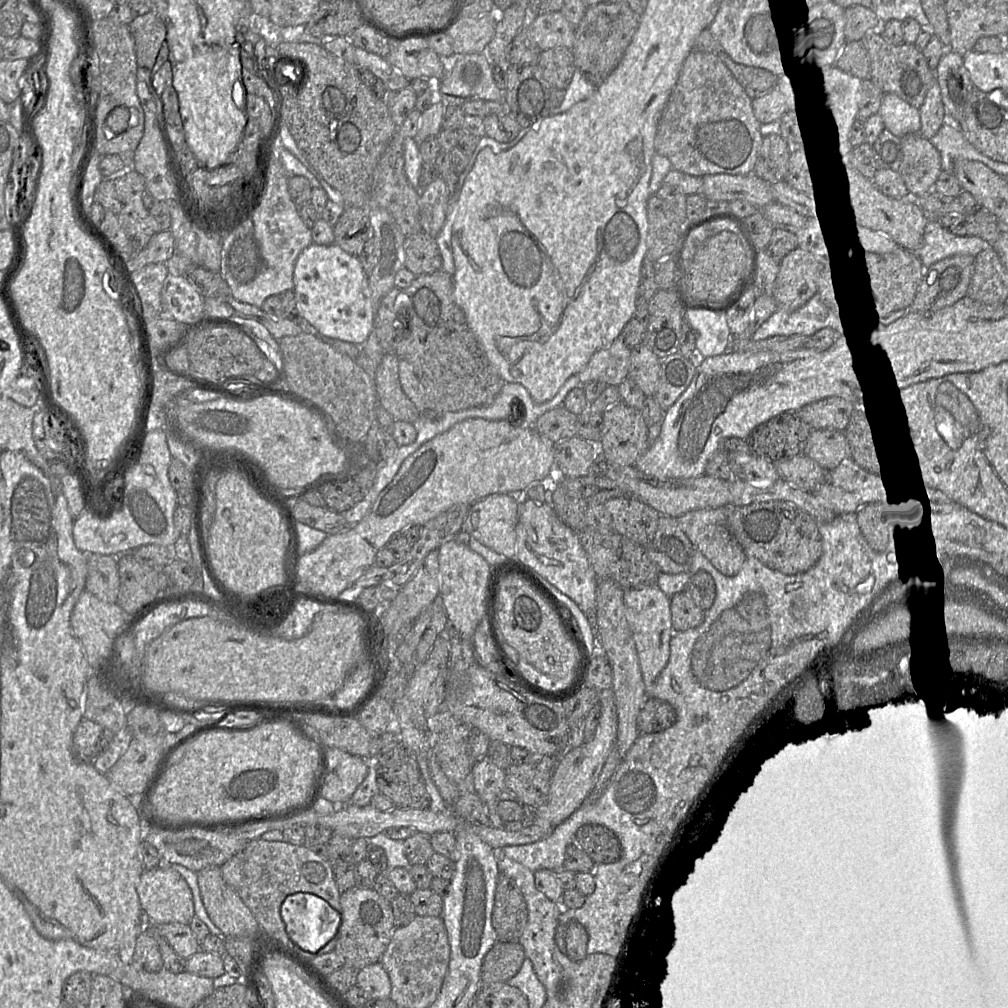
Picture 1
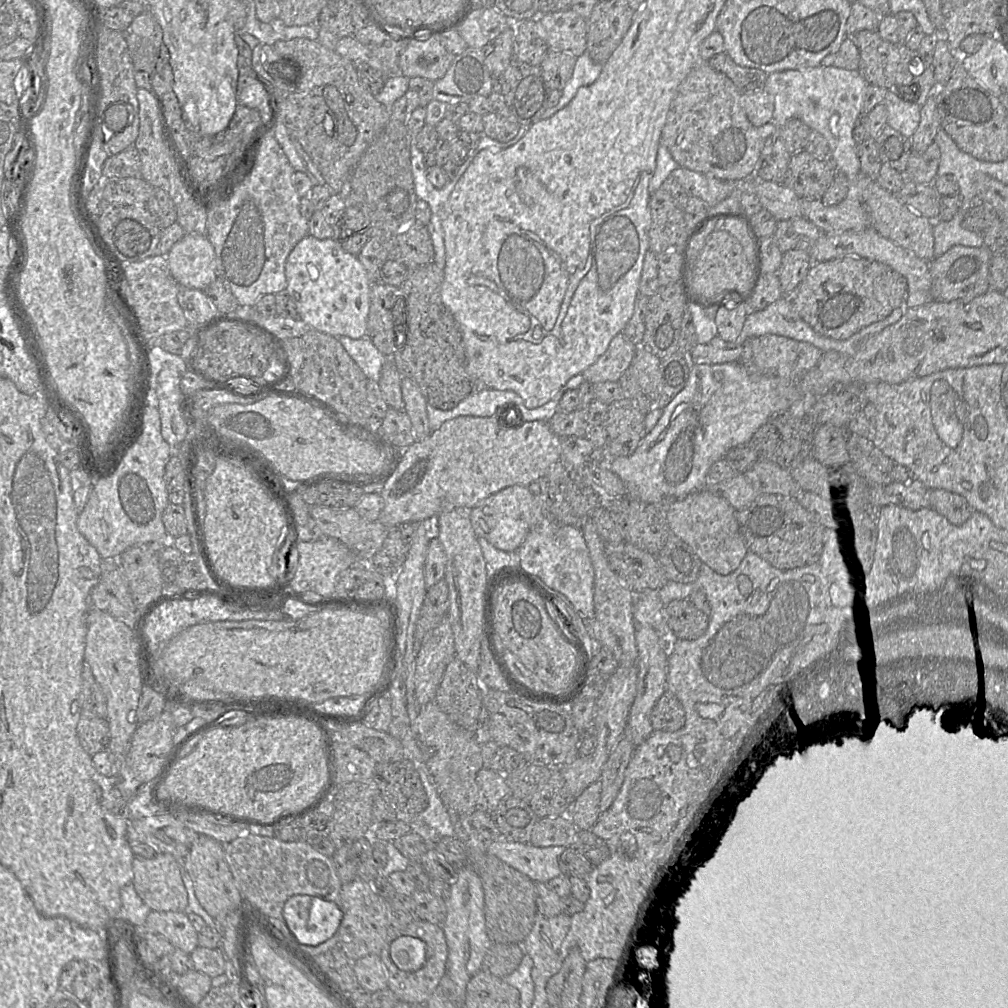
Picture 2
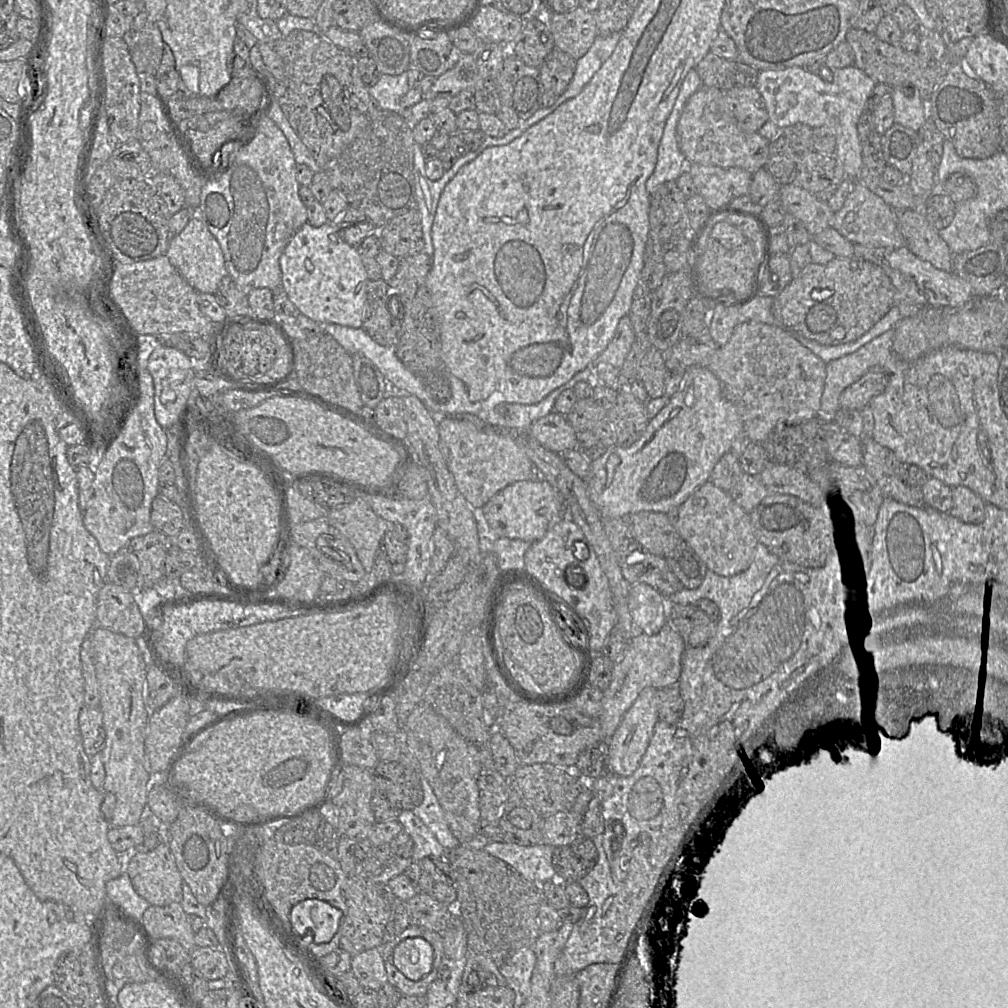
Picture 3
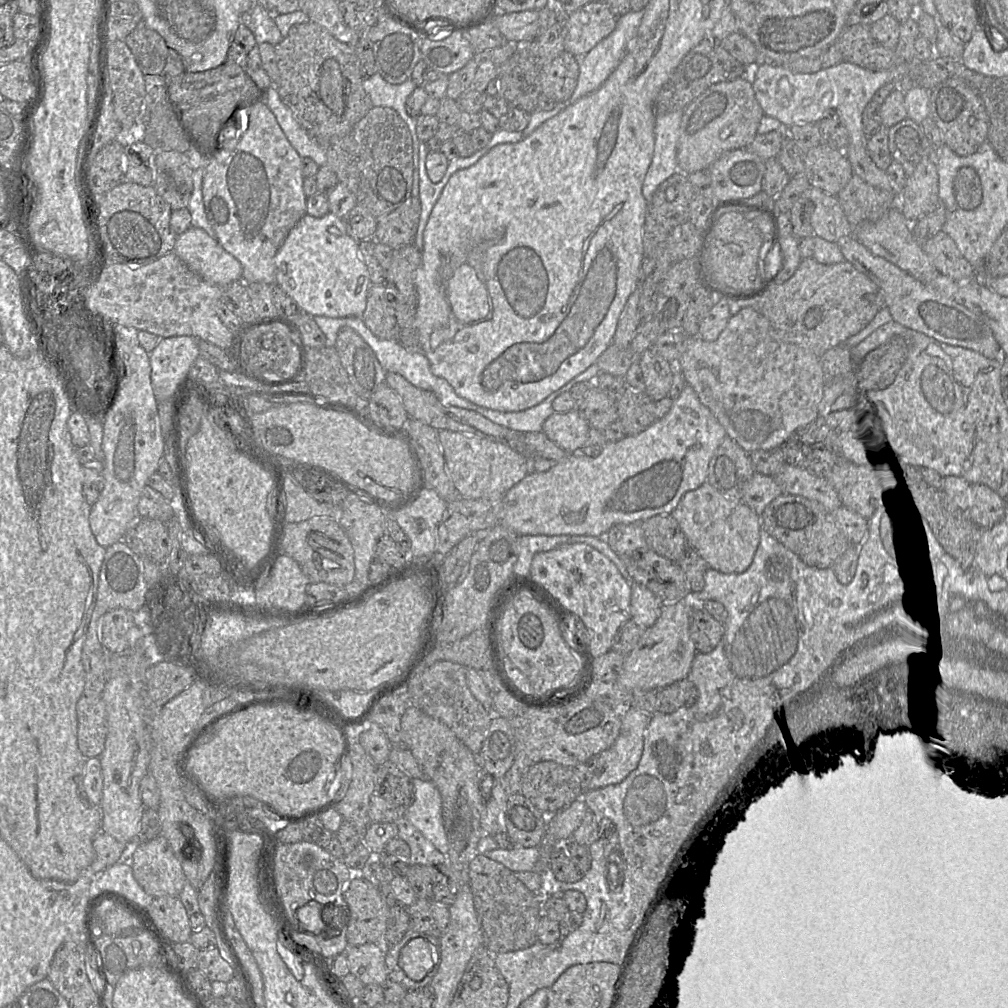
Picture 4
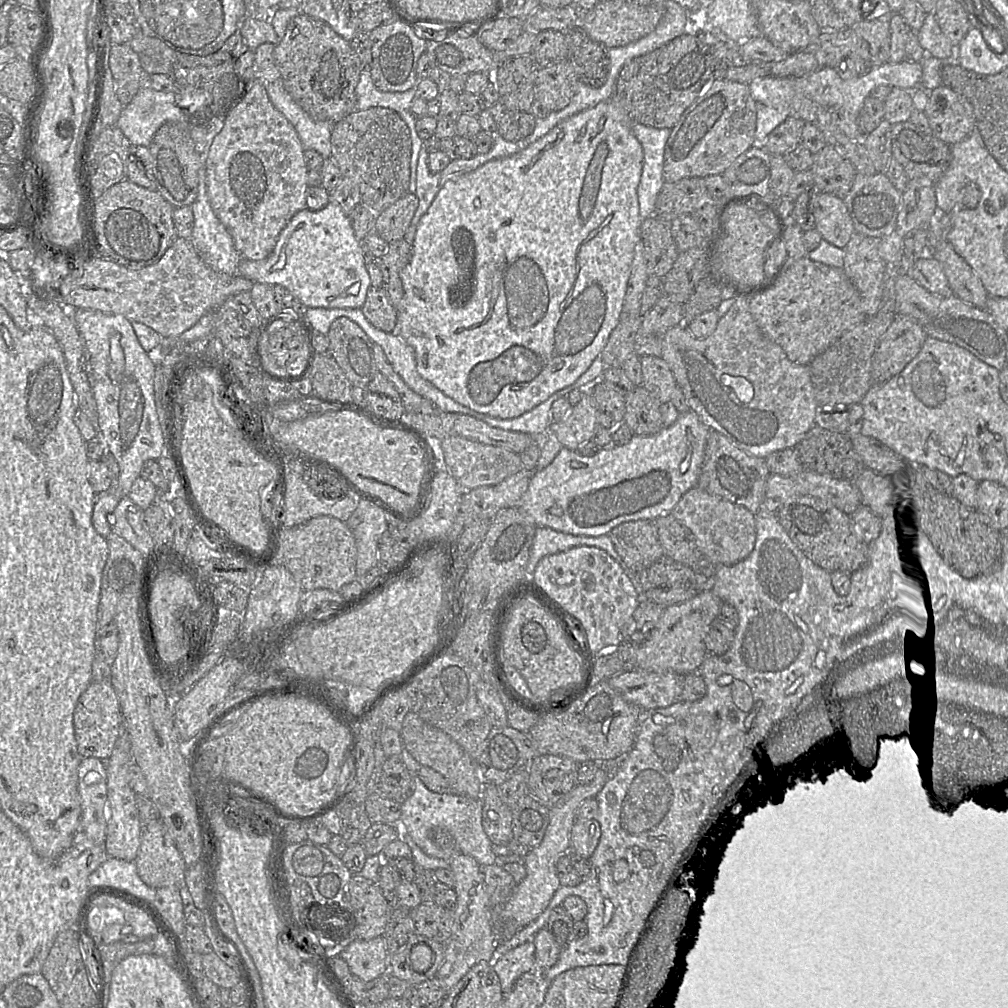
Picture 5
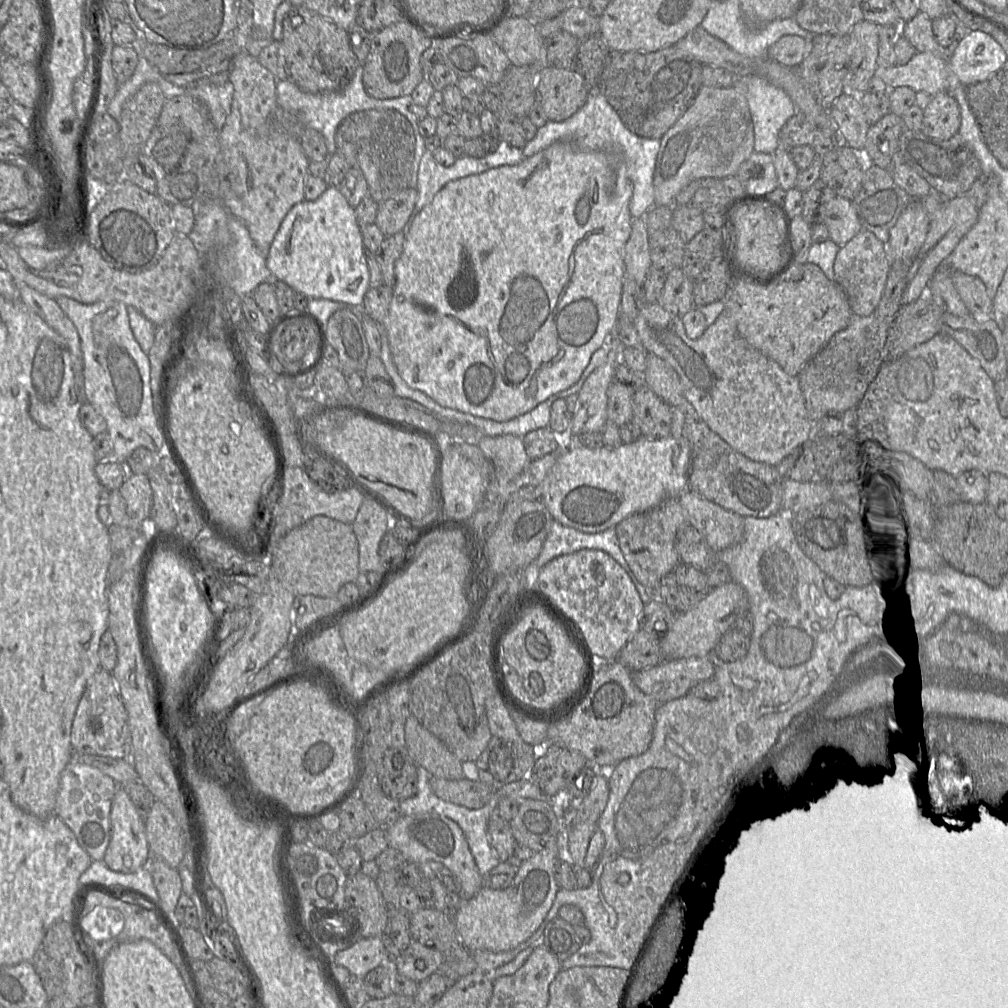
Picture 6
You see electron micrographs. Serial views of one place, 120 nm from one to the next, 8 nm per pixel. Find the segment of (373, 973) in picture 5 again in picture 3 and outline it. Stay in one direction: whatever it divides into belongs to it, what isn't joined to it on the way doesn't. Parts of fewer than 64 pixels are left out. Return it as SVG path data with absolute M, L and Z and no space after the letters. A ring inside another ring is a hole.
M373 948L352 956L351 969L361 987L379 990L387 980L380 948Z

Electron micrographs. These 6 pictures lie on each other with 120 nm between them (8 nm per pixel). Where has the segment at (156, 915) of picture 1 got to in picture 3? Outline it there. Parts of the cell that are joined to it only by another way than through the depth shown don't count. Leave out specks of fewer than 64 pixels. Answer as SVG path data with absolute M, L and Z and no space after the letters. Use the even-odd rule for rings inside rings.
M161 842L149 852L134 855L128 864L127 873L135 891L150 905L167 906L173 902L182 901L183 878L167 842Z

